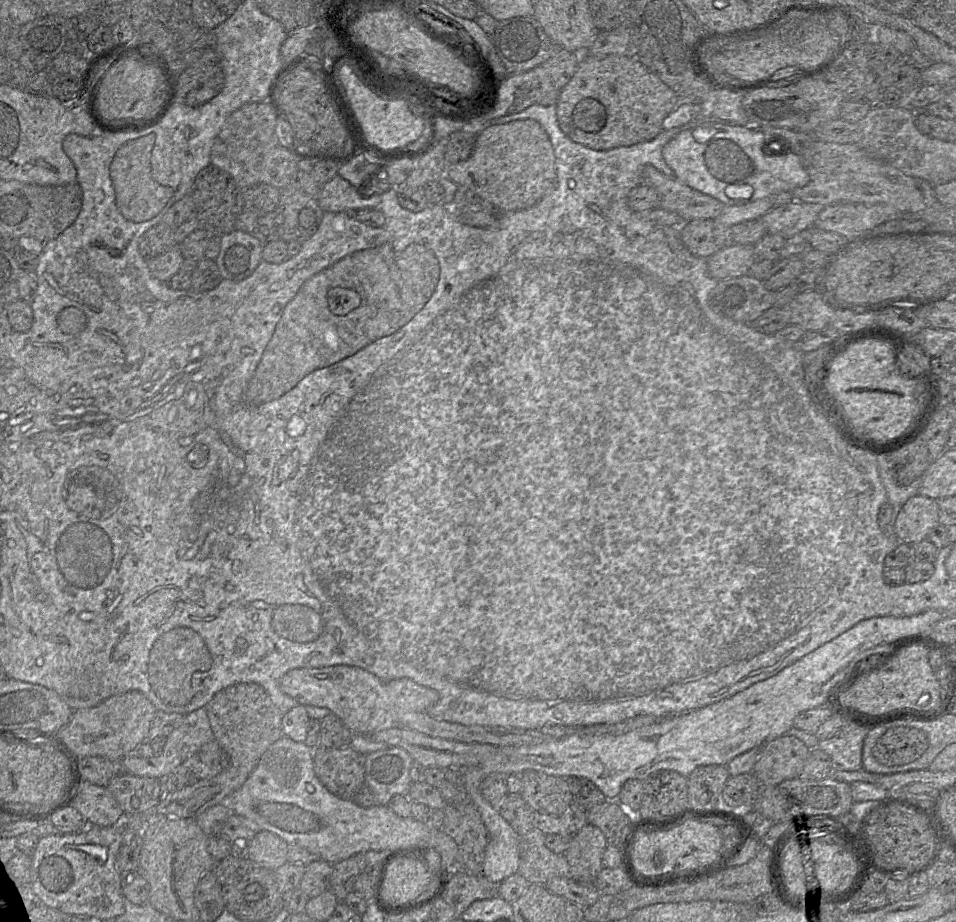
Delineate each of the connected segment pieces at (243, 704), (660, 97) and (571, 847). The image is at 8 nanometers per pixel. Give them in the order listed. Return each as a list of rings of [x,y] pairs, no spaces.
[[[240,683],[227,687],[218,692],[205,708],[214,740],[230,758],[229,766],[213,778],[164,792],[155,806],[158,817],[195,819],[207,809],[223,804],[245,783],[266,750],[283,736],[283,714],[258,684]]]
[[[581,55],[574,76],[561,90],[555,106],[559,126],[568,138],[586,148],[605,151],[654,139],[663,131],[664,119],[678,103],[676,93],[637,57]]]
[[[590,823],[575,833],[563,854],[571,868],[571,879],[593,884],[603,868],[602,857],[607,846],[603,832]]]

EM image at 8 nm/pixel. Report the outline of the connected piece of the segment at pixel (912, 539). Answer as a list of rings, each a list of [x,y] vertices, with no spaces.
[[[922,495],[909,498],[898,513],[894,529],[901,543],[915,544],[926,539],[939,524],[937,500]]]

